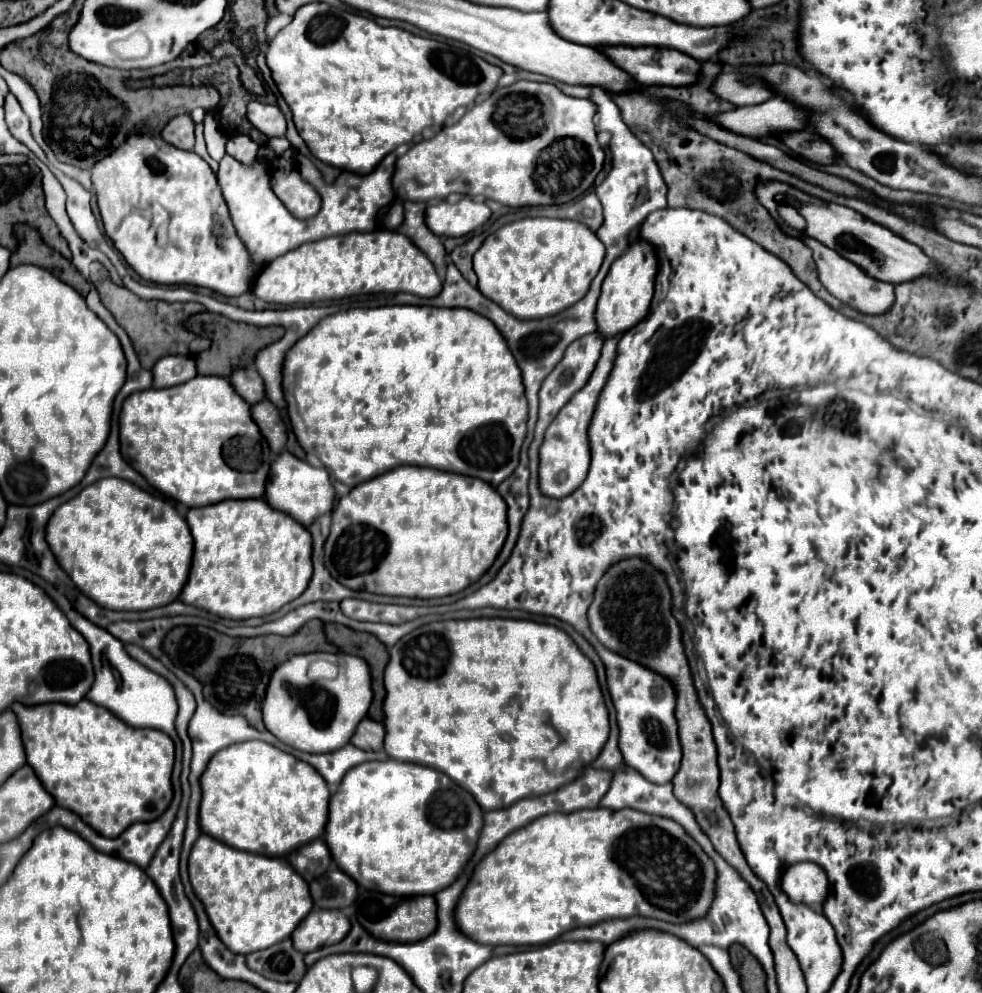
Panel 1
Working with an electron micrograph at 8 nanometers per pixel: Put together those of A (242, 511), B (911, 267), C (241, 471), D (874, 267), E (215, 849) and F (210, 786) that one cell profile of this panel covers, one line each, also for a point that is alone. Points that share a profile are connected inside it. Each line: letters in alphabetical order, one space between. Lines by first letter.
A
B D
C
E
F

